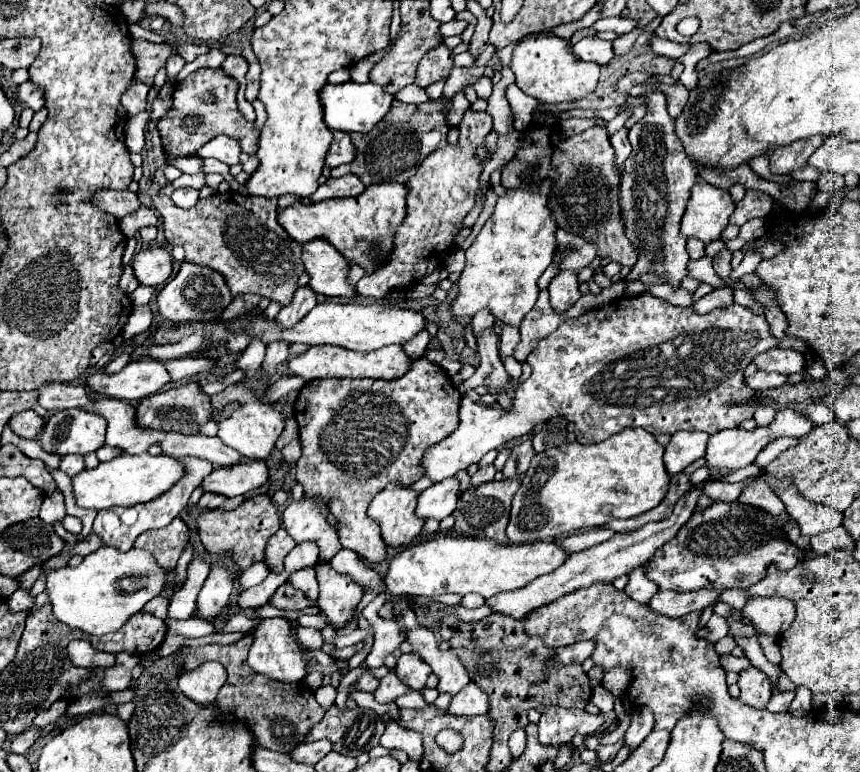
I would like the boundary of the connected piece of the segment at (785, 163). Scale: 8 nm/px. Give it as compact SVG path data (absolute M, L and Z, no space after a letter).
M815 135L815 137L809 137L809 139L803 139L803 141L795 141L793 145L785 145L785 147L779 147L775 149L771 155L769 155L769 161L771 161L771 173L773 175L787 175L799 167L803 167L809 159L809 155L825 141L823 135Z

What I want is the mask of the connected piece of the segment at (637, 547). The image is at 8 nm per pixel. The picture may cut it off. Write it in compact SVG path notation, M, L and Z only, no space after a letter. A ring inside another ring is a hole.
M701 489L687 491L687 495L683 495L677 501L677 505L673 509L673 515L669 519L645 525L643 529L639 529L635 533L629 533L629 535L621 535L621 533L613 535L613 539L609 539L601 545L595 545L591 549L585 549L585 551L579 551L579 553L569 553L569 557L563 561L563 565L559 569L555 569L555 571L551 571L543 577L537 577L535 581L531 581L531 585L525 585L523 589L495 595L495 597L487 599L487 605L491 607L493 613L509 615L513 619L523 619L531 611L535 611L535 609L571 593L571 591L593 585L595 581L613 581L621 575L627 575L631 569L641 567L647 561L647 557L651 557L651 553L655 553L655 549L659 549L659 545L665 545L671 537L675 537L675 533L681 529L681 525L691 517L701 493L703 493Z

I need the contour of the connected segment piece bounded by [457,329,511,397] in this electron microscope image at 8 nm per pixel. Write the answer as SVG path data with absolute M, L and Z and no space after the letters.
M485 329L485 331L477 333L475 337L477 337L481 365L477 367L477 371L469 379L465 379L457 387L461 397L465 397L465 393L475 389L477 385L483 385L491 391L499 391L511 383L511 377L507 375L507 371L499 359L499 345L497 345L499 337L497 337L497 333L493 329Z

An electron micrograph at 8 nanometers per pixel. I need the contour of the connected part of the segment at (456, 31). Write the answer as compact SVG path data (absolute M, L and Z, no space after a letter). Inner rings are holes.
M453 19L453 21L449 21L449 23L443 23L443 25L441 25L441 33L443 33L443 37L461 35L461 33L465 31L465 27L467 27L467 23L465 23L465 21Z

